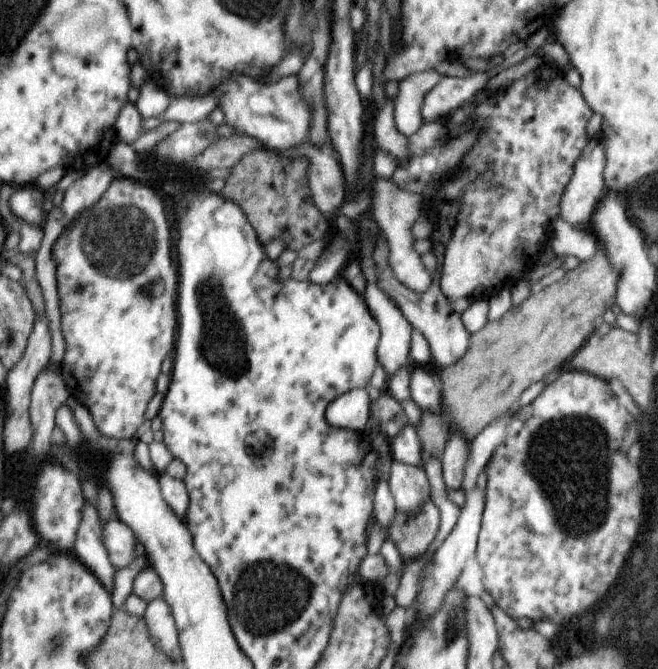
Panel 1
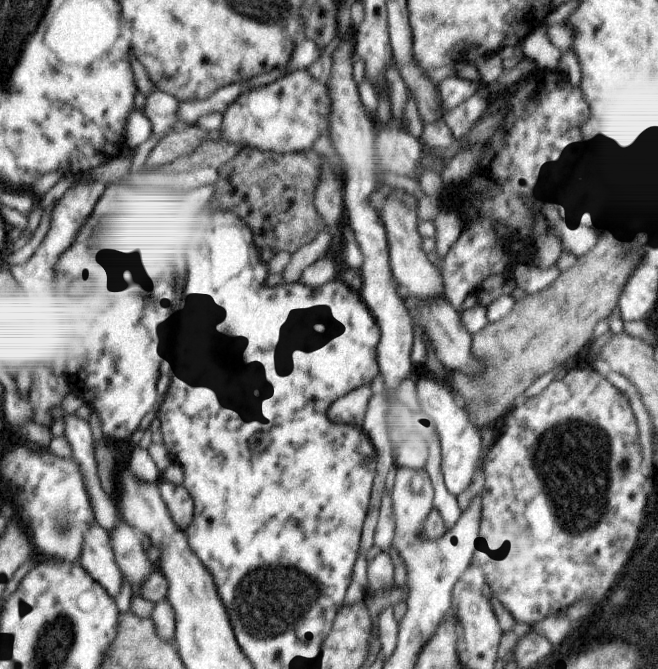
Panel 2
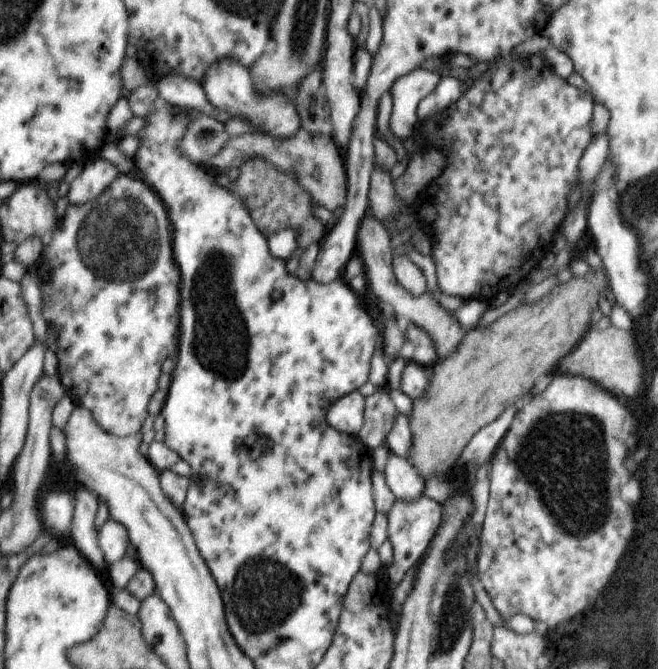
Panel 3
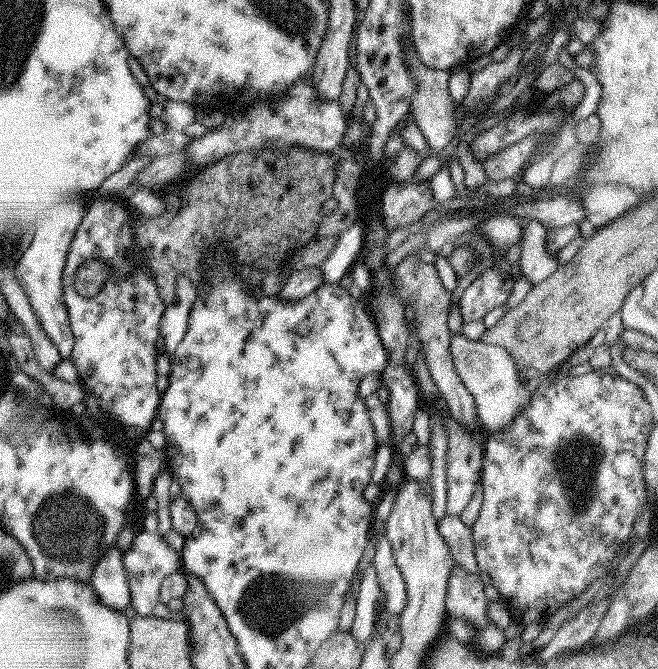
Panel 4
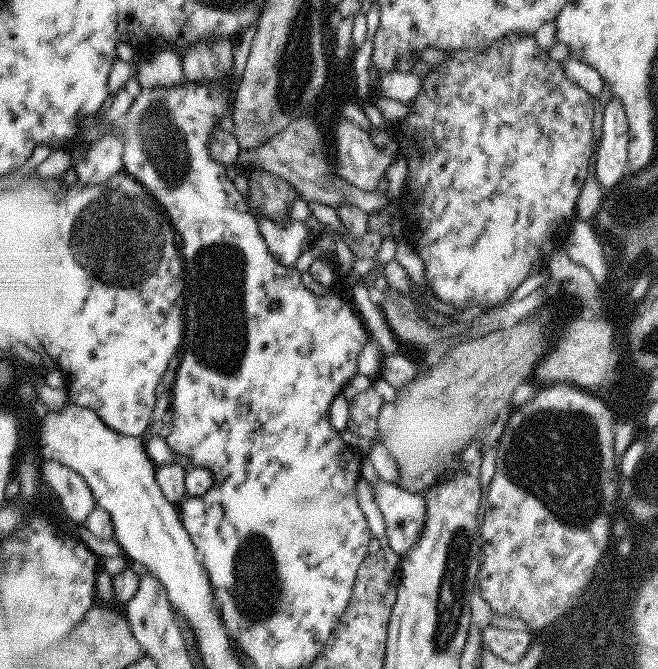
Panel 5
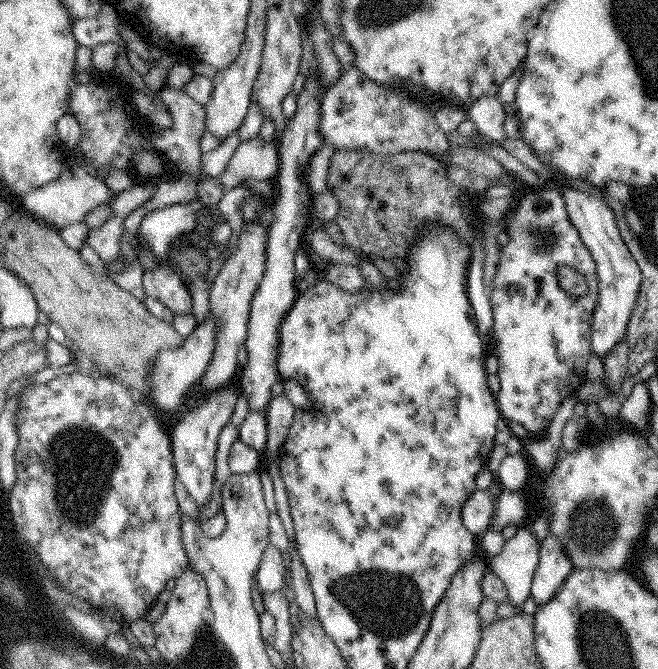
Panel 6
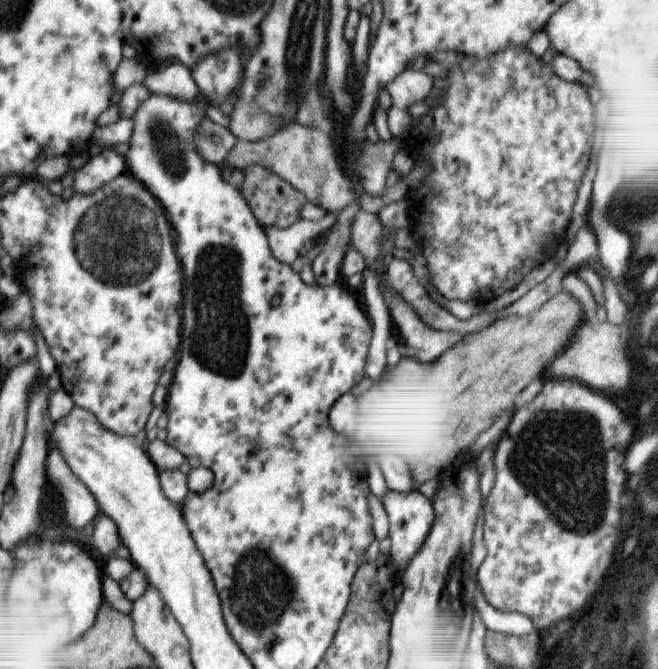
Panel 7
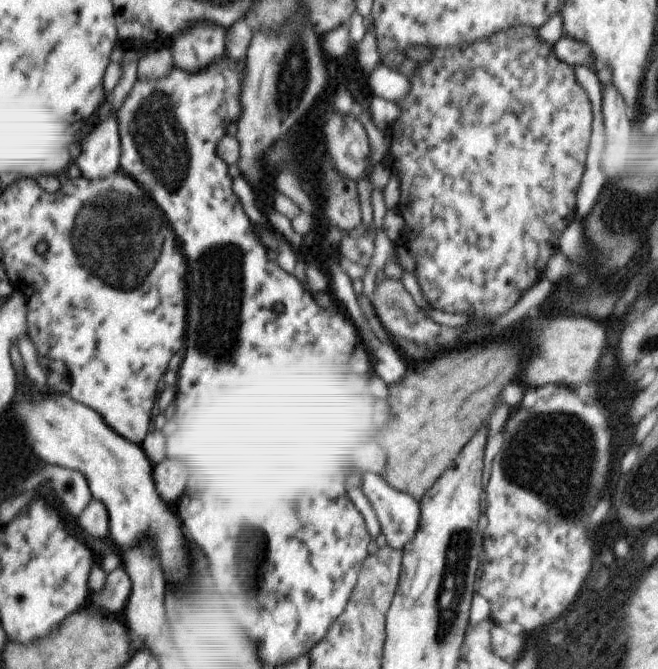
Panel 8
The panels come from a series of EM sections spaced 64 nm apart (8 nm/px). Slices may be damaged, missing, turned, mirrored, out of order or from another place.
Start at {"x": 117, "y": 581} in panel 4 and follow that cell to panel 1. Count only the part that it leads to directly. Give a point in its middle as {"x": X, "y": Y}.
{"x": 90, "y": 547}

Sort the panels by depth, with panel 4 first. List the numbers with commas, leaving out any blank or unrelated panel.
4, 6, 2, 1, 3, 7, 5, 8

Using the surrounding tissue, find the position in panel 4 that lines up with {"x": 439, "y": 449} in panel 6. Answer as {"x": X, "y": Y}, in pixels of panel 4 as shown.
{"x": 218, "y": 449}

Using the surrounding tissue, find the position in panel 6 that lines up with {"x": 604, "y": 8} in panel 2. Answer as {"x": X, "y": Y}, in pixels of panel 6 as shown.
{"x": 53, "y": 8}

